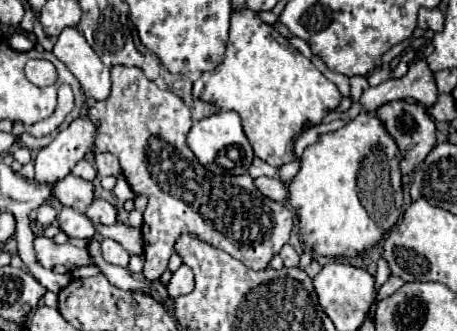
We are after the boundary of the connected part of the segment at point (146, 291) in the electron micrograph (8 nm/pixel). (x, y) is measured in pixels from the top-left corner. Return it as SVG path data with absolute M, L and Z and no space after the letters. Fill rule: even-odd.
M91 241L89 243L91 249L91 257L95 257L95 263L101 267L101 273L109 279L111 285L117 285L119 289L131 291L131 293L143 293L143 295L151 295L151 287L147 281L133 277L129 271L127 273L115 273L117 269L113 265L107 265L99 253L99 241Z

